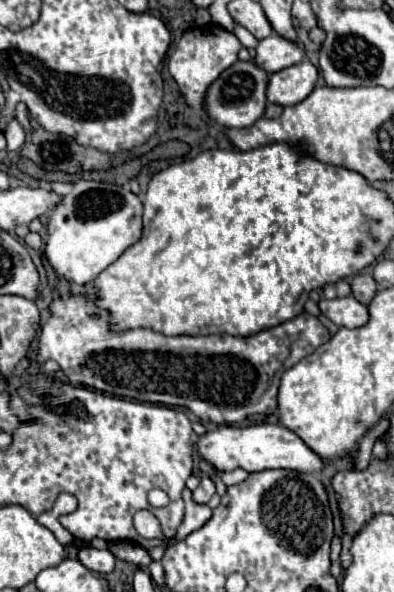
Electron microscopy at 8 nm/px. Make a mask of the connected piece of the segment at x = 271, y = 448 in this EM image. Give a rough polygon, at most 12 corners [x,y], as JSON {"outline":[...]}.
{"outline":[[283,424],[217,426],[197,438],[219,472],[327,462]]}

